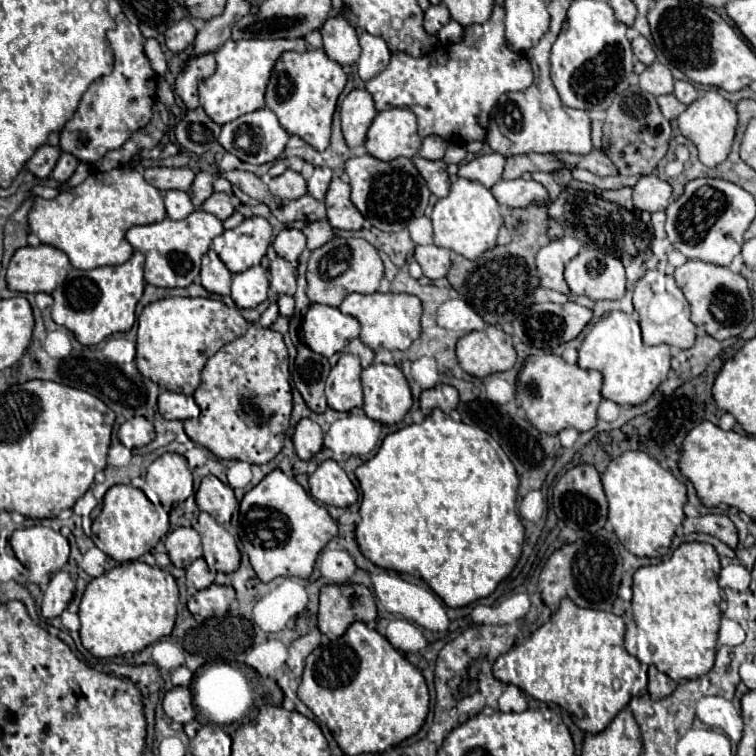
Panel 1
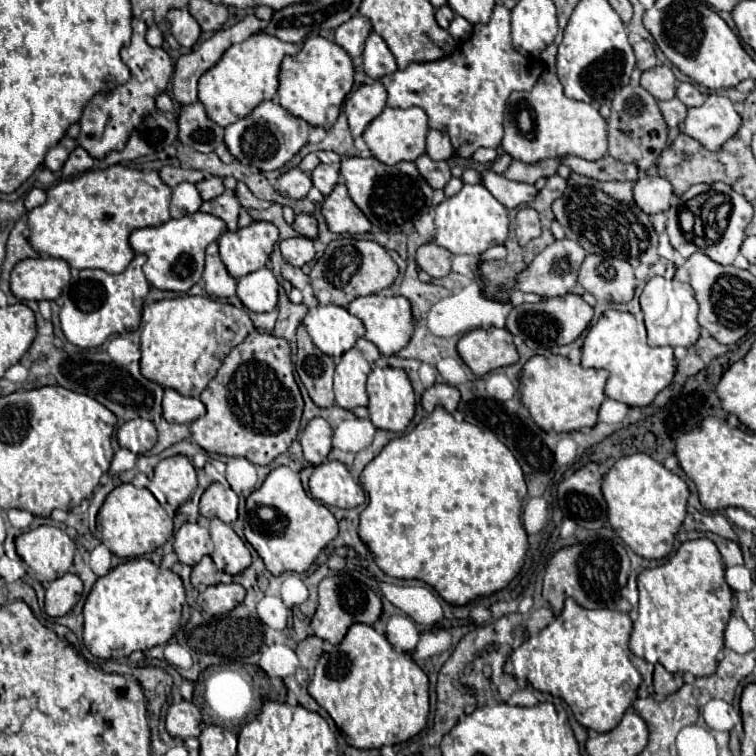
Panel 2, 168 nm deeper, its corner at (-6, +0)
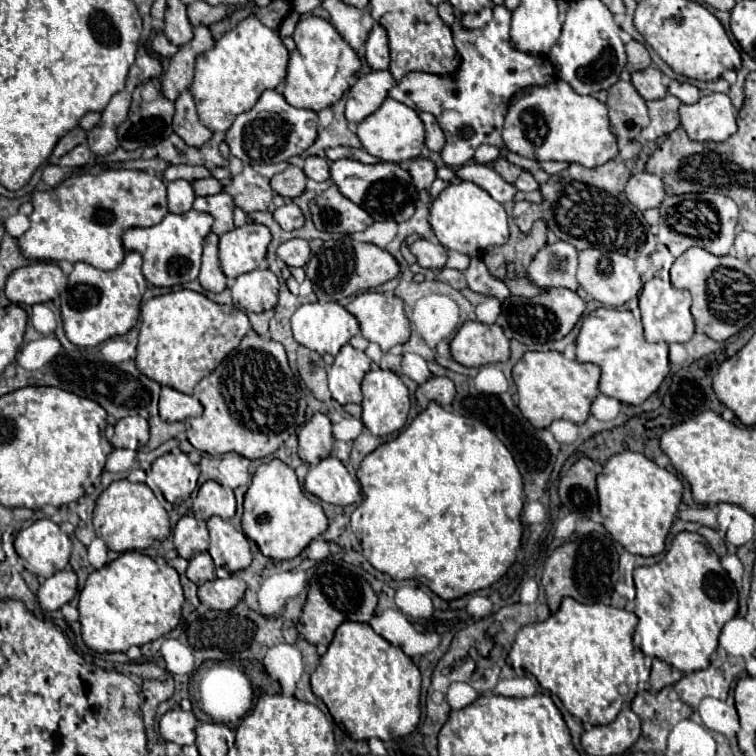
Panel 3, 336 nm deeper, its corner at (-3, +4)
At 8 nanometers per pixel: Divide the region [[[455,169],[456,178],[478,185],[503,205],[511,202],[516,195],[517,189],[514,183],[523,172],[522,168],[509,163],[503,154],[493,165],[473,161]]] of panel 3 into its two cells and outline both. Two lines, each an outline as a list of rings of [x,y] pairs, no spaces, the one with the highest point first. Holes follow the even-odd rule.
[[[503,154],[499,157],[499,159],[496,159],[496,161],[494,161],[494,164],[492,166],[494,171],[496,171],[496,173],[498,173],[498,175],[500,175],[504,181],[511,184],[514,184],[520,176],[521,172],[523,172],[522,168],[509,163]]]
[[[475,161],[455,168],[455,177],[462,181],[470,181],[484,189],[498,203],[511,202],[517,189],[514,184],[508,183],[494,171],[492,165],[483,165]]]

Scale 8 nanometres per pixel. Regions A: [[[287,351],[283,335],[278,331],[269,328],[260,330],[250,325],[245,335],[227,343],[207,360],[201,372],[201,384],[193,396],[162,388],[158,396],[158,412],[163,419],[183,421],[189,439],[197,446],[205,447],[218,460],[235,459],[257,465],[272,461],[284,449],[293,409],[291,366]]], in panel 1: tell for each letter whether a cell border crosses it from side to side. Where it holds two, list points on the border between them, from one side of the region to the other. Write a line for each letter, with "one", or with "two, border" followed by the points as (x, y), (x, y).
A: two, border (192, 396), (200, 412), (197, 416), (183, 421)

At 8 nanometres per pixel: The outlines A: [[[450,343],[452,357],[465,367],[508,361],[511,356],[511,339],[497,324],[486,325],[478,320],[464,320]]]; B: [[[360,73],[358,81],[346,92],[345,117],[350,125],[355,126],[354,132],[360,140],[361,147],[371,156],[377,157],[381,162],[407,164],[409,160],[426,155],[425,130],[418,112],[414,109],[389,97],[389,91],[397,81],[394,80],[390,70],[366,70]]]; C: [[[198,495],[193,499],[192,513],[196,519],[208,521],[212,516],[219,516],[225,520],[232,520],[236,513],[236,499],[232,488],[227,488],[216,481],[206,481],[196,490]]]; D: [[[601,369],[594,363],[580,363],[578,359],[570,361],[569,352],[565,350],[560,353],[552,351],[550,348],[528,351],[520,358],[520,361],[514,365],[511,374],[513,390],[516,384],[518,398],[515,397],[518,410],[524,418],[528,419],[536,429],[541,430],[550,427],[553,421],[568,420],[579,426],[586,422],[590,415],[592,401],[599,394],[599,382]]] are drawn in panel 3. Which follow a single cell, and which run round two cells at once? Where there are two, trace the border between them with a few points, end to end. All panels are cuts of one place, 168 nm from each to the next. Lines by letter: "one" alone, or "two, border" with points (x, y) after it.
A: one
B: two, border (388, 95), (375, 110), (355, 126)
C: one
D: one

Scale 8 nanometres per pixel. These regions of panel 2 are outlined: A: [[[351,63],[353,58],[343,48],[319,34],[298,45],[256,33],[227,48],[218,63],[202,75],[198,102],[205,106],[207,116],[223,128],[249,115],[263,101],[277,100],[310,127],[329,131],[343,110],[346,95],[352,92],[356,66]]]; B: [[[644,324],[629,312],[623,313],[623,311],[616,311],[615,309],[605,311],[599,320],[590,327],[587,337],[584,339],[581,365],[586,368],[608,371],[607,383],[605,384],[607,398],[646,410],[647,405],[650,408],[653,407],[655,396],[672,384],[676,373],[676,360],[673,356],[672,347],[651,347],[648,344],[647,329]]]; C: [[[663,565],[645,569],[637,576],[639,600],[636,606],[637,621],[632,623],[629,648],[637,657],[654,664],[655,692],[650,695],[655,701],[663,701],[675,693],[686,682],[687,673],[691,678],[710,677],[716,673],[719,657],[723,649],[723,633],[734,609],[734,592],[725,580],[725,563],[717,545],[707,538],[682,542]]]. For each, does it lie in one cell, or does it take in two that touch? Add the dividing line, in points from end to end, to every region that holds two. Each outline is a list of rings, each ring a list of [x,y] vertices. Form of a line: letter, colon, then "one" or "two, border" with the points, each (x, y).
A: two, border (301, 45), (297, 53), (286, 55), (280, 63), (277, 75), (276, 99)
B: one
C: two, border (654, 664), (659, 662), (671, 672), (684, 676)

